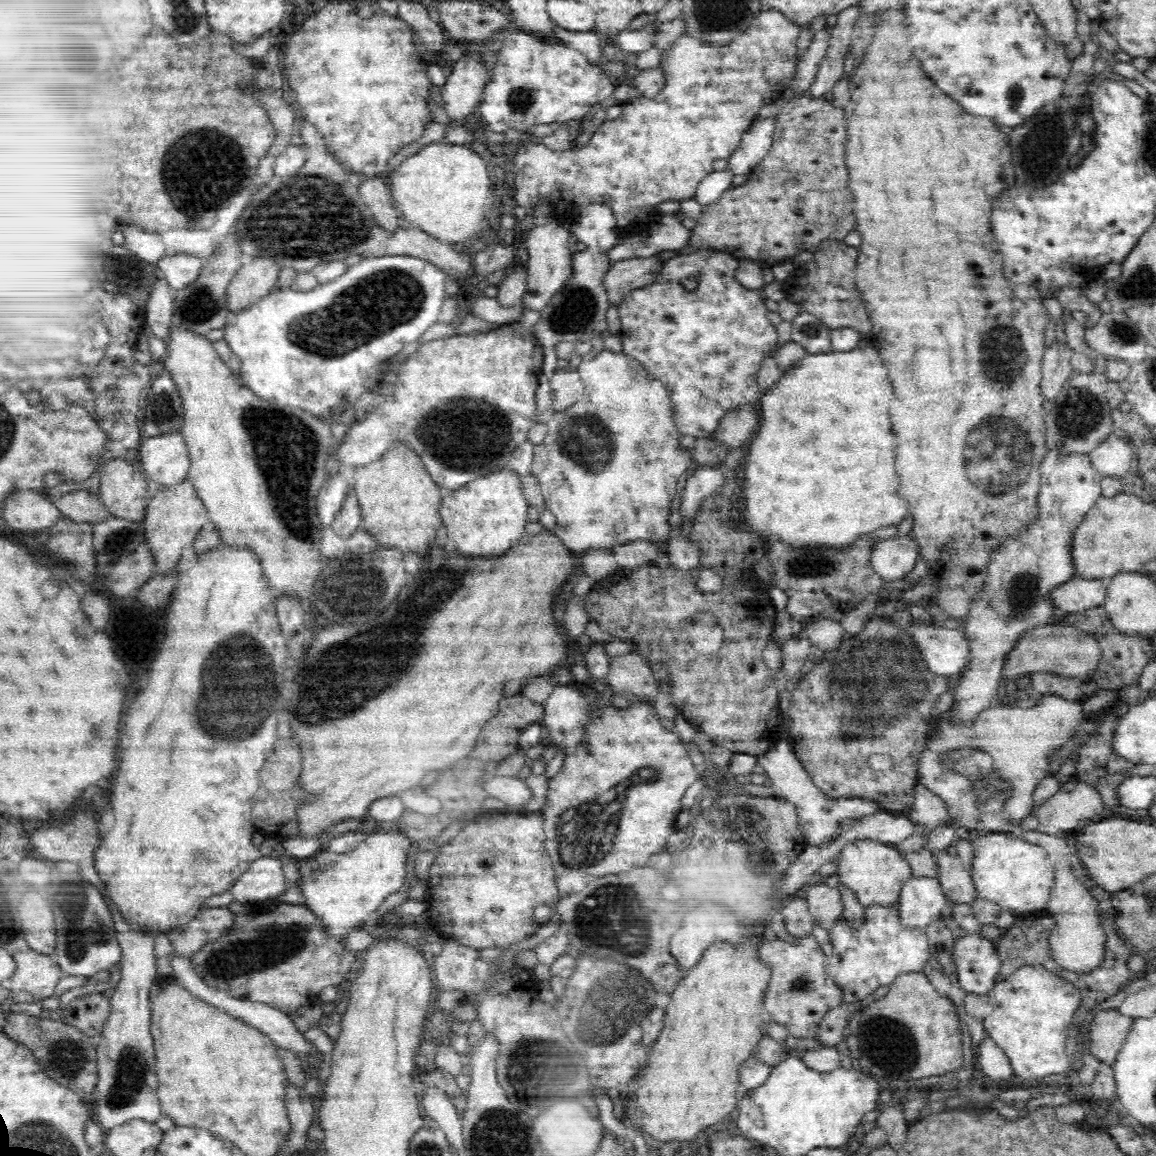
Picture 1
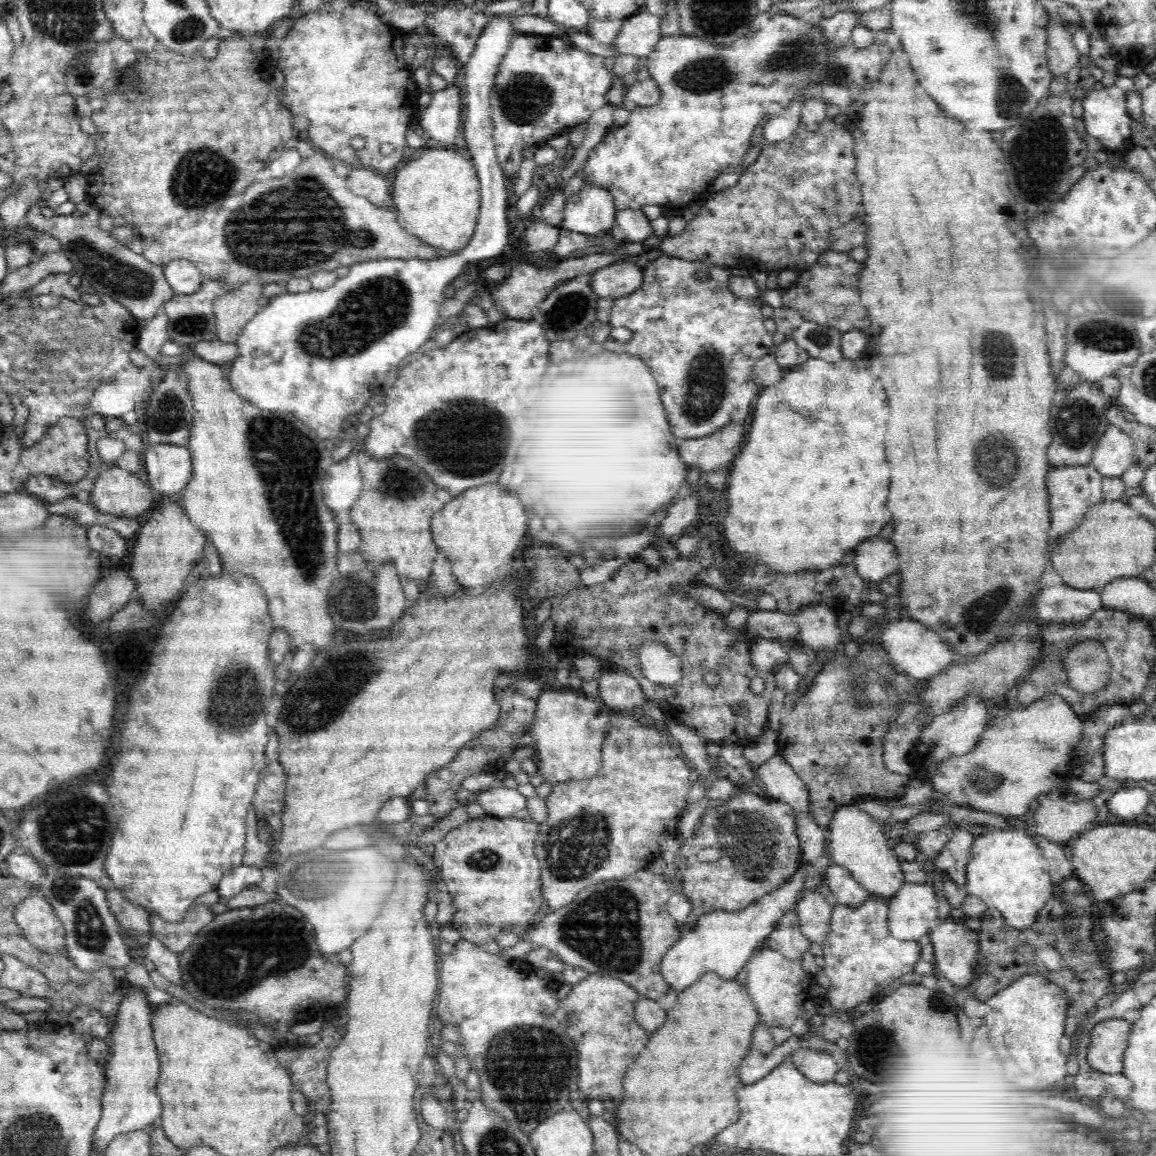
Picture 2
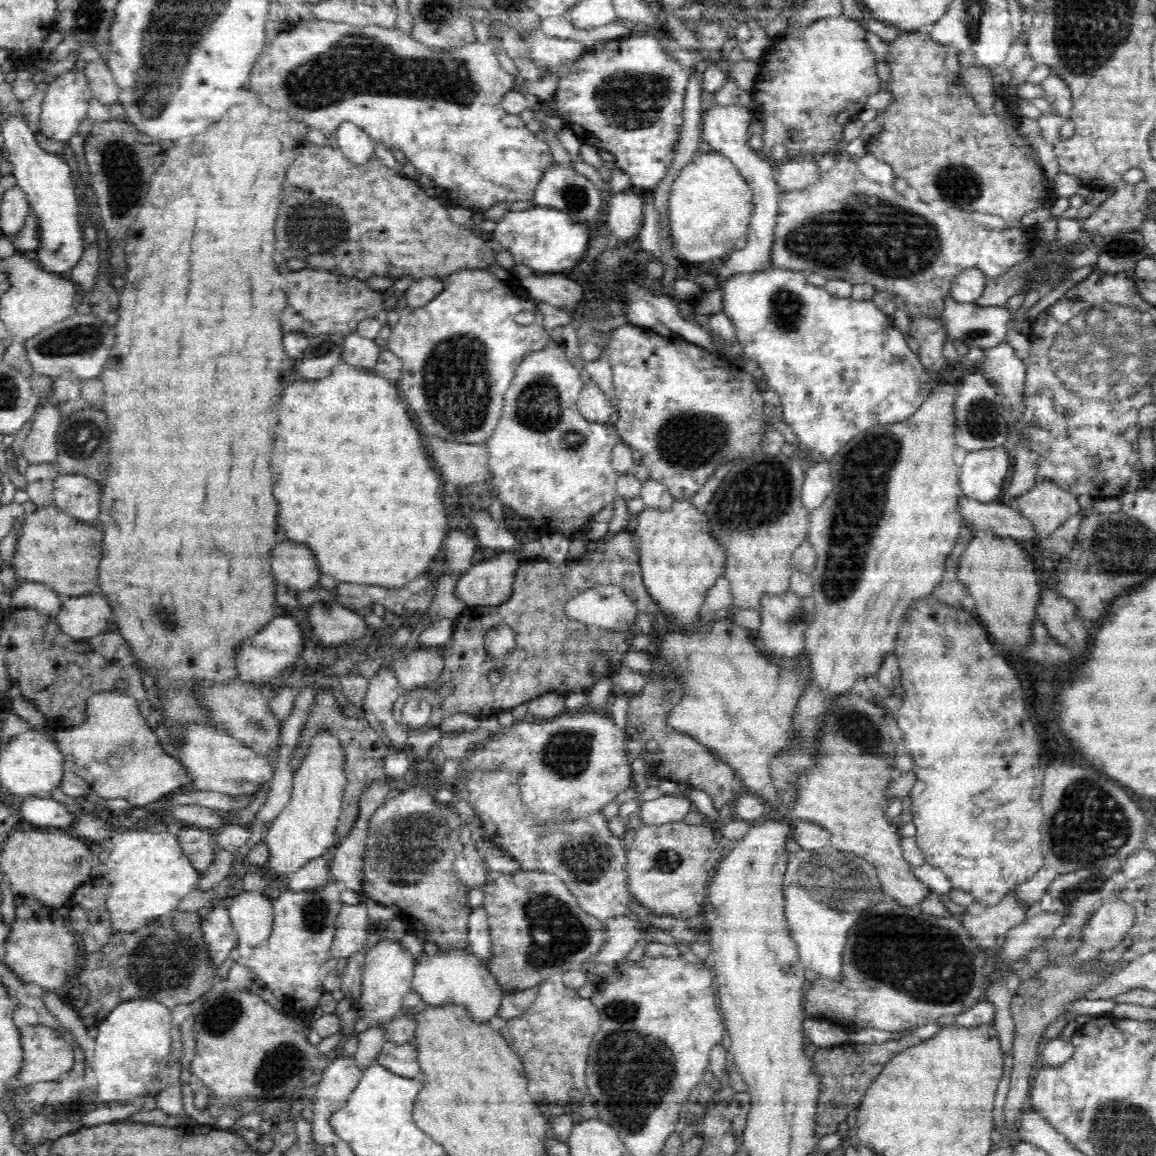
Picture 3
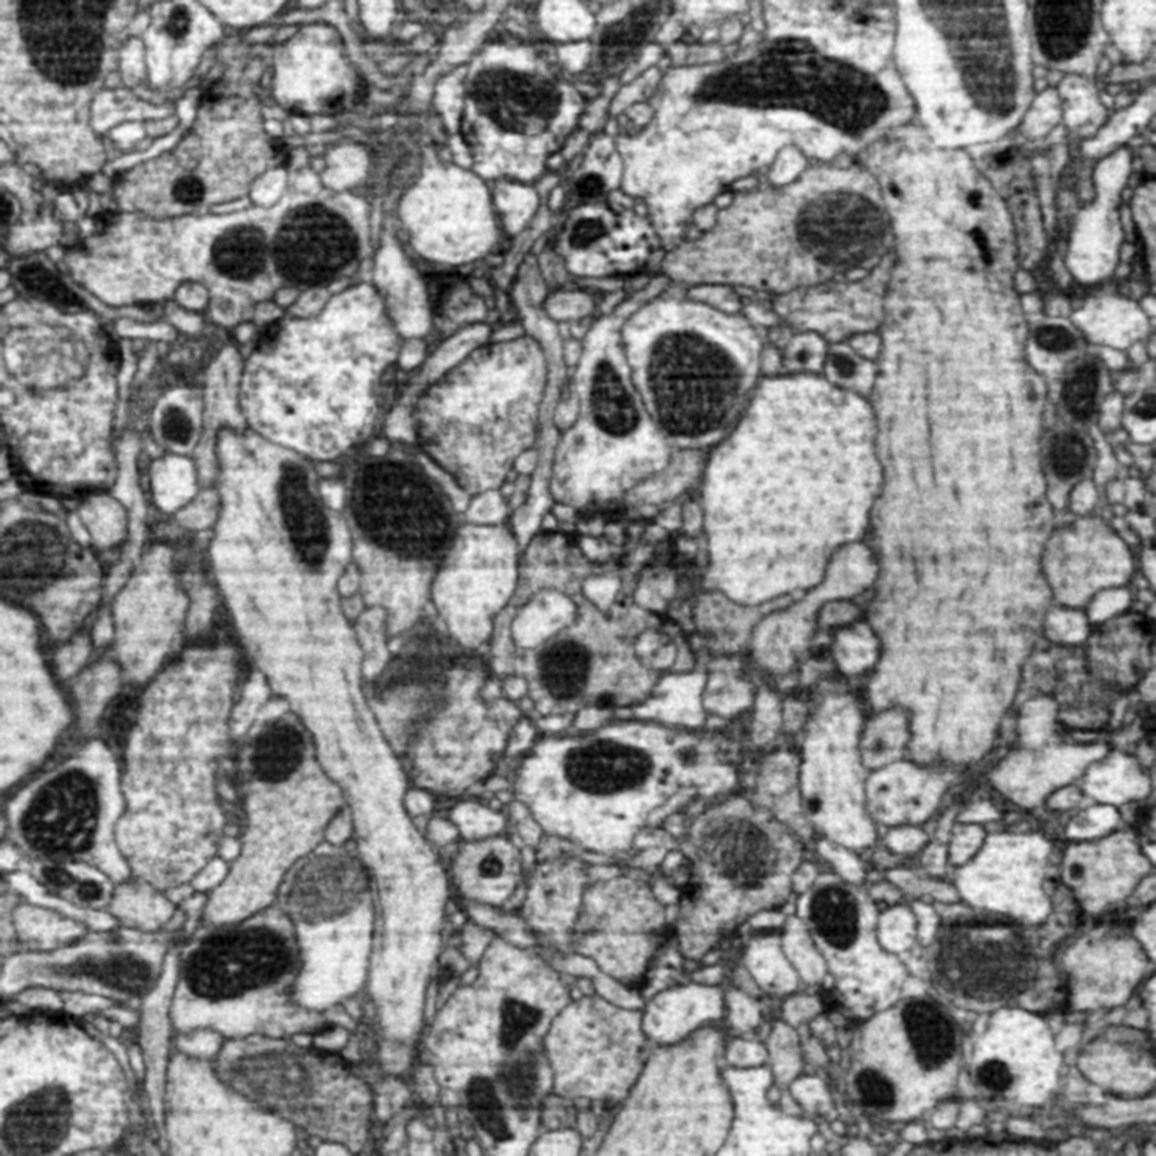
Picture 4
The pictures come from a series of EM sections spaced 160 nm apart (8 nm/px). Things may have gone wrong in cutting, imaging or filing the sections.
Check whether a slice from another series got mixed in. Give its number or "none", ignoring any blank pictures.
none

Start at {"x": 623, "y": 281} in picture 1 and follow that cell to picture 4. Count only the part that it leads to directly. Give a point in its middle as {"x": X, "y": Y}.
{"x": 569, "y": 306}

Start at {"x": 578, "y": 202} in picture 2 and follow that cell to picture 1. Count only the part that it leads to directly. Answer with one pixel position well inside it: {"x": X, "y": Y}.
{"x": 583, "y": 303}

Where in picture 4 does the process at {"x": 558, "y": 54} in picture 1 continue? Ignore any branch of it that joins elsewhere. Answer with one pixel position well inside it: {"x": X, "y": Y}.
{"x": 513, "y": 124}

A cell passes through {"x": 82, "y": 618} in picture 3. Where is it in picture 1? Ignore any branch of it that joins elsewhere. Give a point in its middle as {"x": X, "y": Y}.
{"x": 1076, "y": 595}

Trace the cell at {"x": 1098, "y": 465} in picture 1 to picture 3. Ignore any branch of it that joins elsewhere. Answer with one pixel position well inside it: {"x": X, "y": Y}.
{"x": 40, "y": 447}

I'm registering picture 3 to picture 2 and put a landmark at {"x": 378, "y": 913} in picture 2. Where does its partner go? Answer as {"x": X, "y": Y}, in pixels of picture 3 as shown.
{"x": 777, "y": 913}

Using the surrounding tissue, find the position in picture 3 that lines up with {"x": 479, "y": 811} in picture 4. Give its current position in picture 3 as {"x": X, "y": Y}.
{"x": 676, "y": 811}

